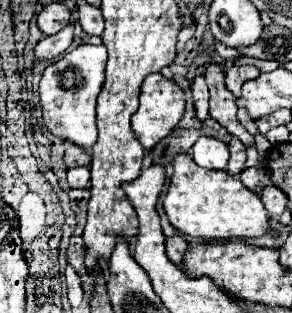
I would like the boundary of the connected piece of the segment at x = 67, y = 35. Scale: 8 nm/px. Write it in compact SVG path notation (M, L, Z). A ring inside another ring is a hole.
M70 22L66 28L62 28L58 34L52 34L52 36L46 36L42 38L36 48L34 48L34 54L36 58L44 58L44 60L52 60L52 58L58 58L62 56L68 46L72 44L72 34L74 34L74 24Z

